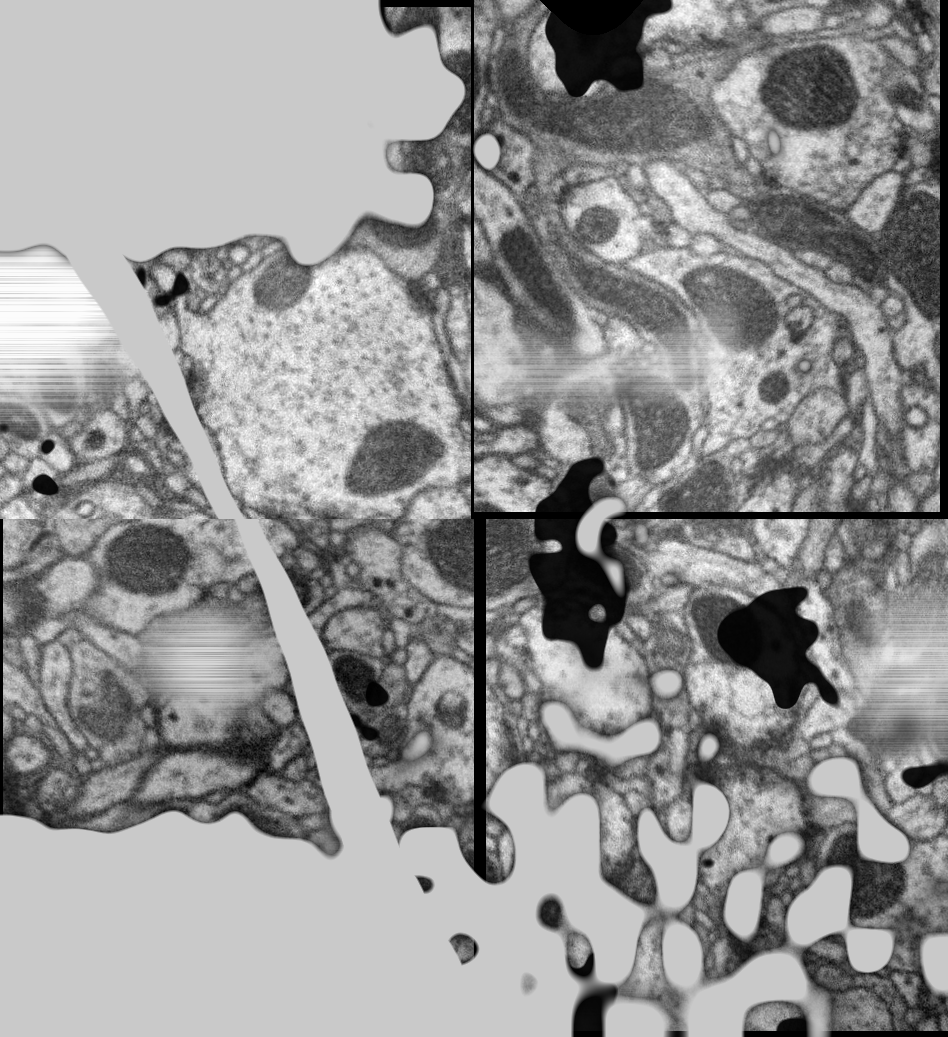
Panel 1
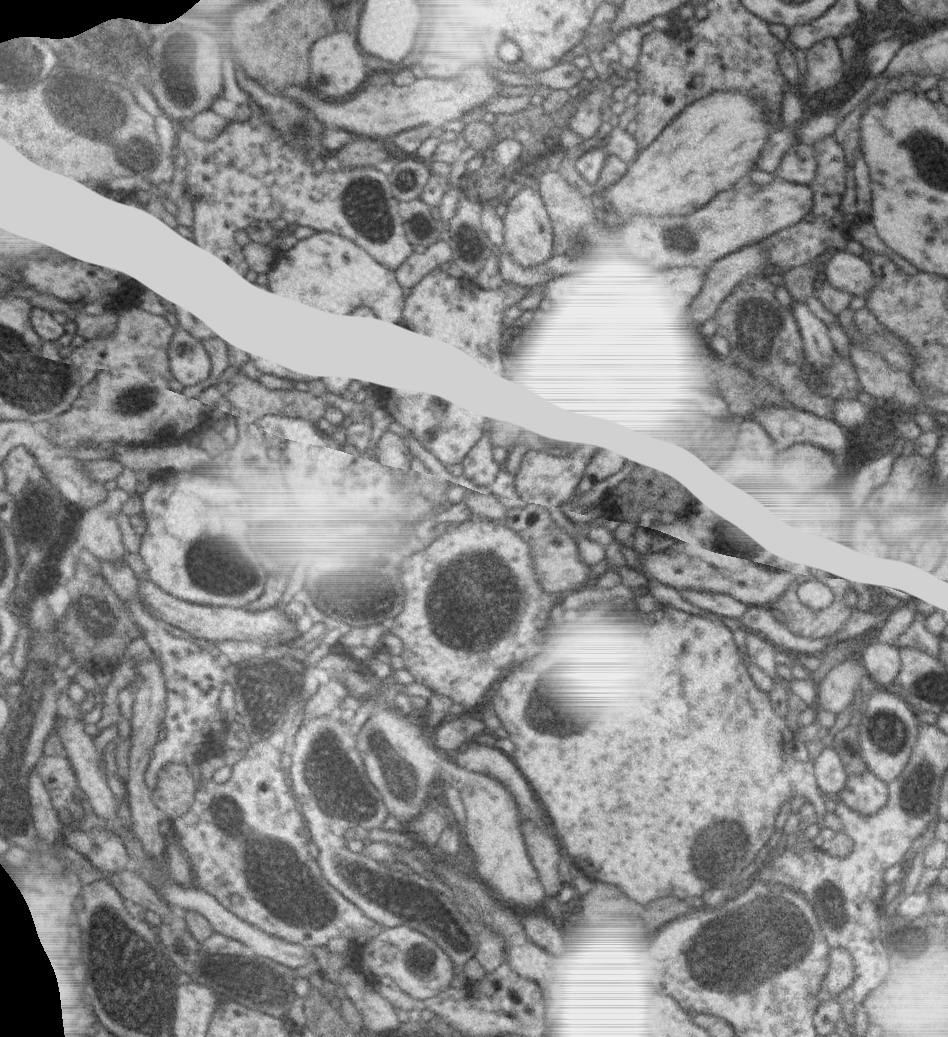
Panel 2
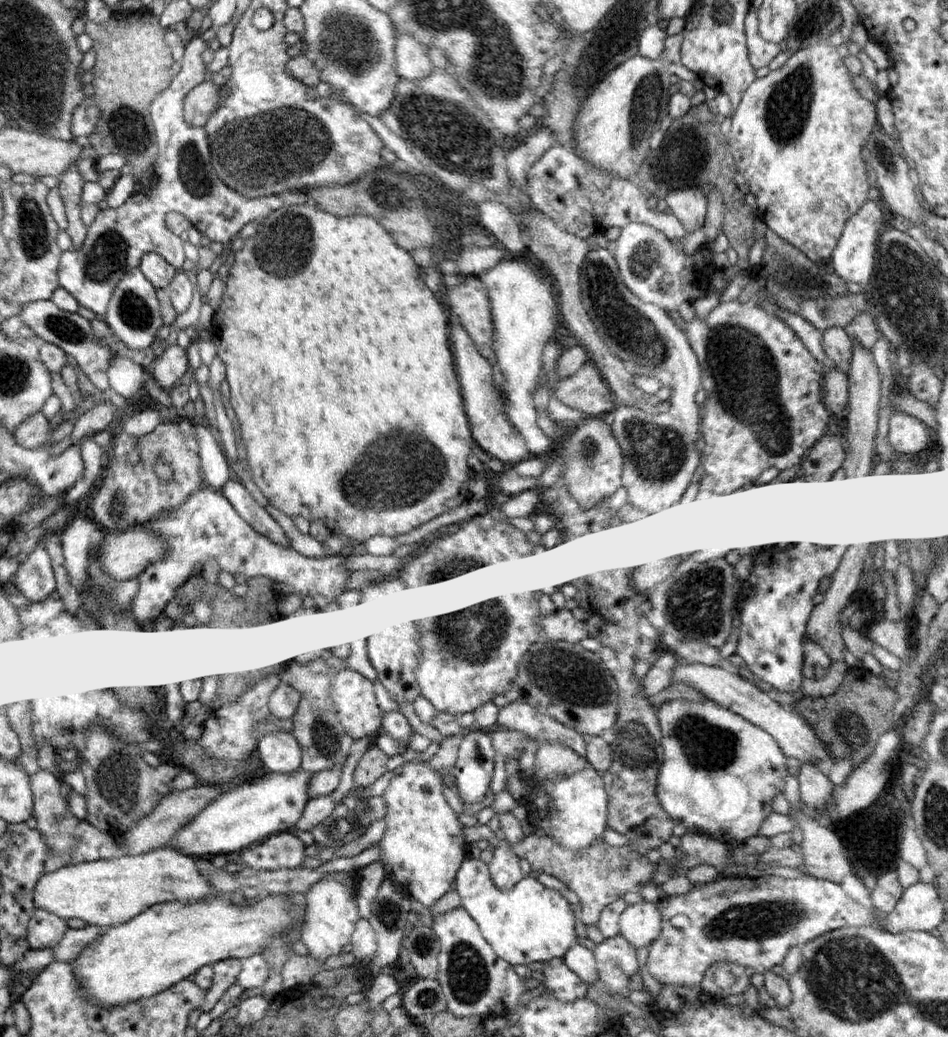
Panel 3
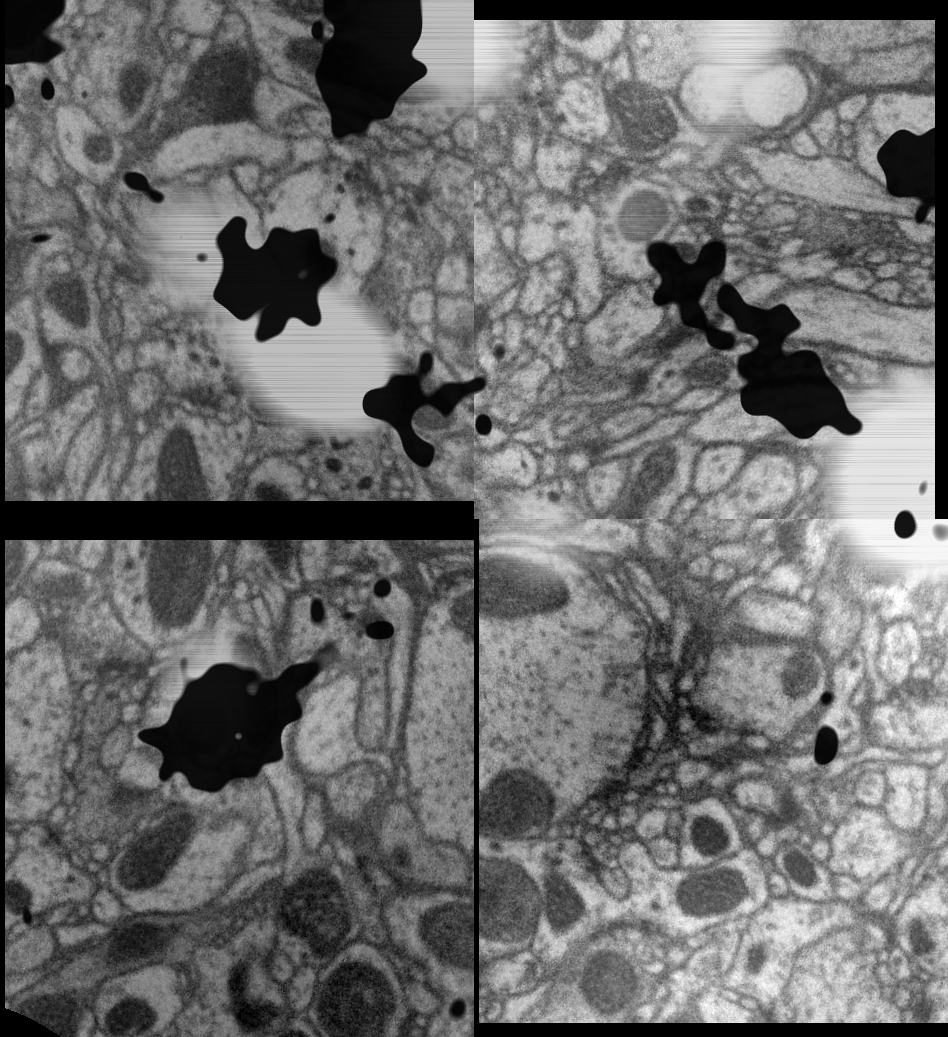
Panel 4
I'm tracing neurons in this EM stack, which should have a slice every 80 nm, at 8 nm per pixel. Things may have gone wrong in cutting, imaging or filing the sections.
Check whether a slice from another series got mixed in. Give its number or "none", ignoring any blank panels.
none

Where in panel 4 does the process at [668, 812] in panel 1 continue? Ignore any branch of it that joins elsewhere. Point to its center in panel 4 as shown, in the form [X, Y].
[471, 132]

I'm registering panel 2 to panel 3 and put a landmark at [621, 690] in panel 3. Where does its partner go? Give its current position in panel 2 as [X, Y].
[304, 596]

